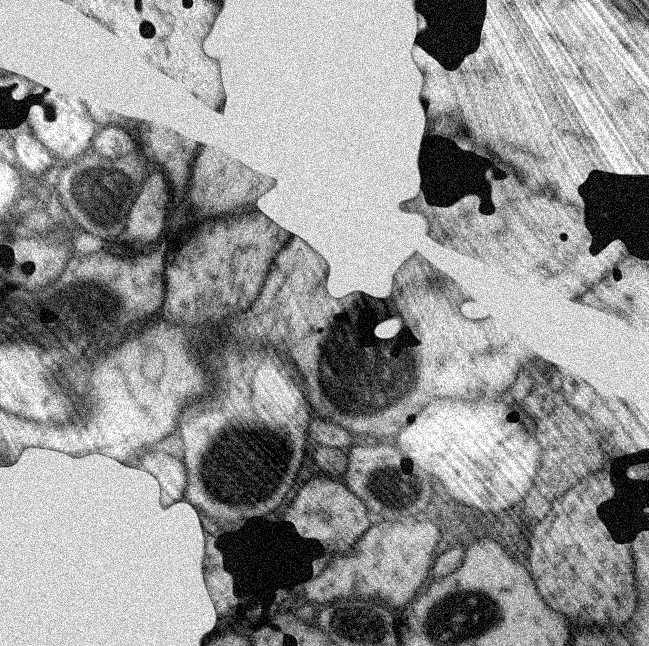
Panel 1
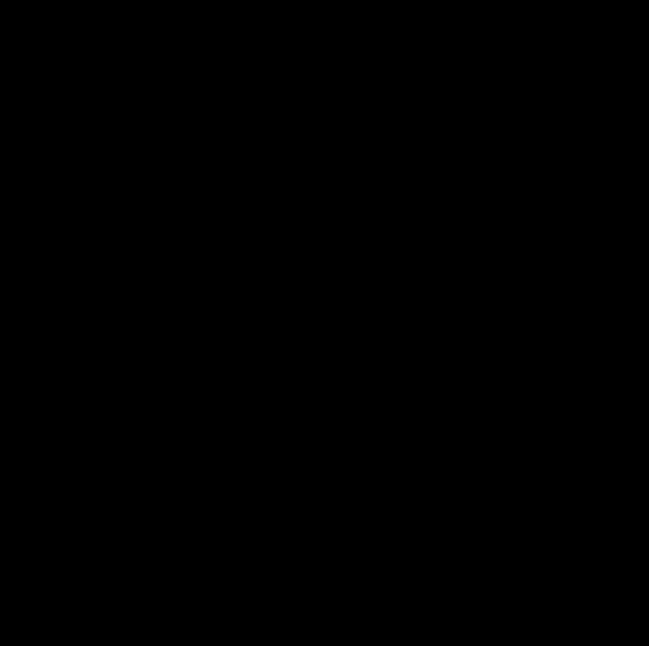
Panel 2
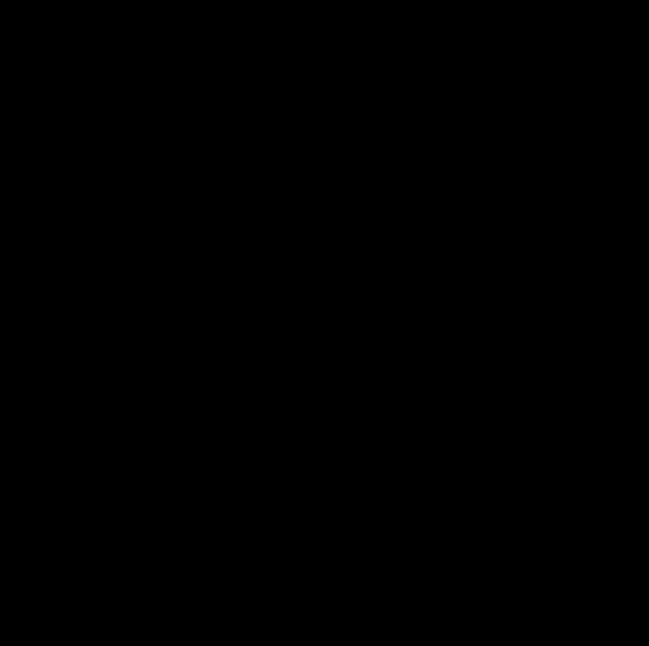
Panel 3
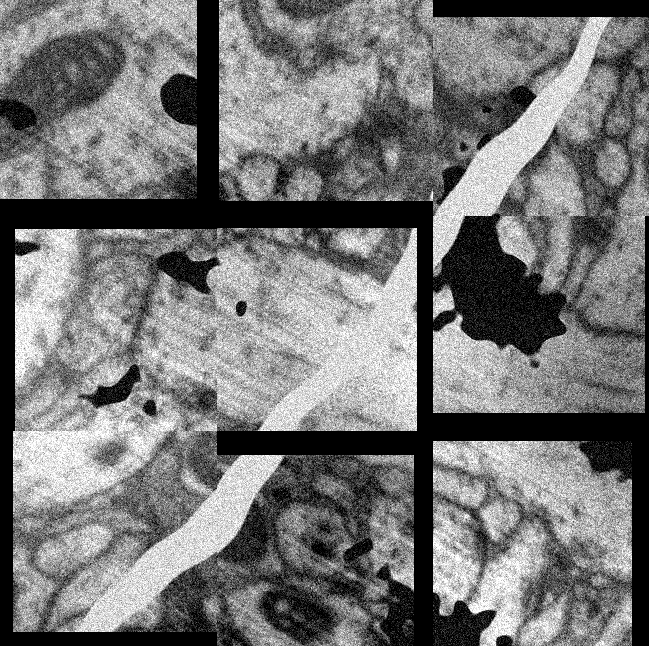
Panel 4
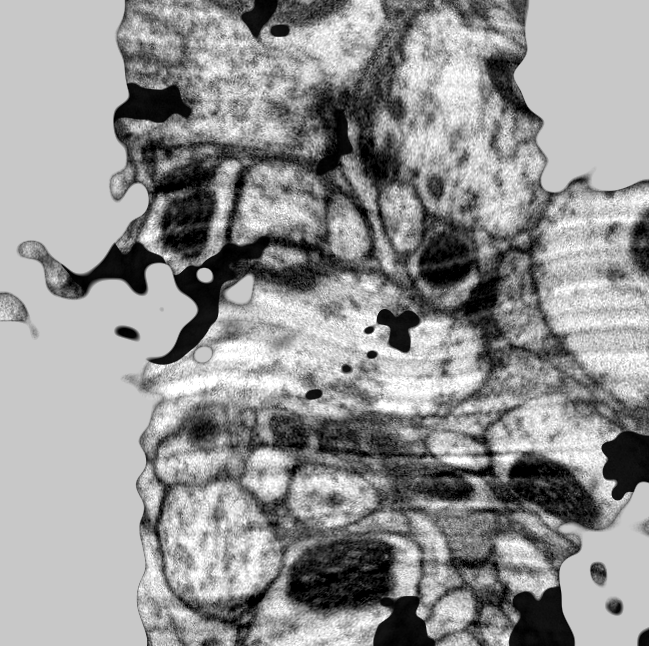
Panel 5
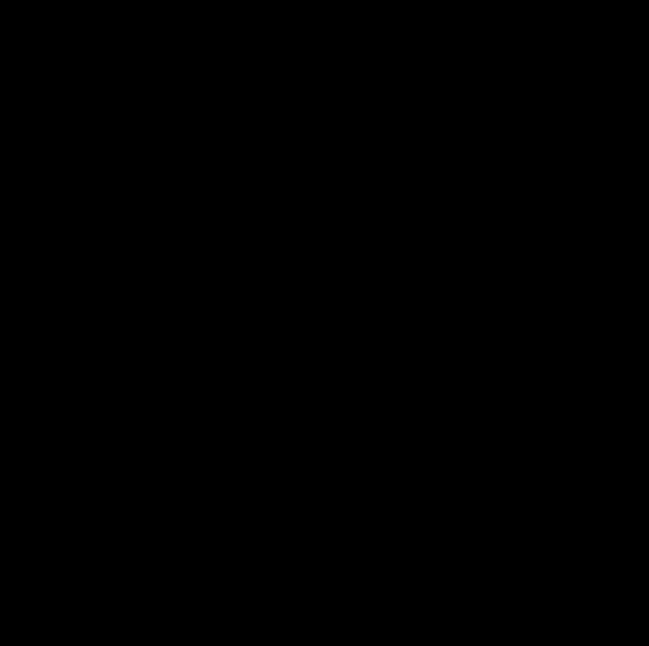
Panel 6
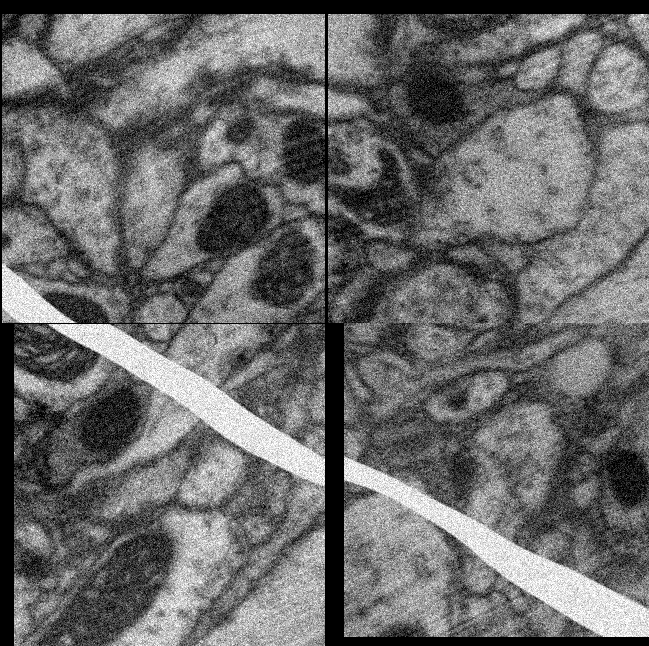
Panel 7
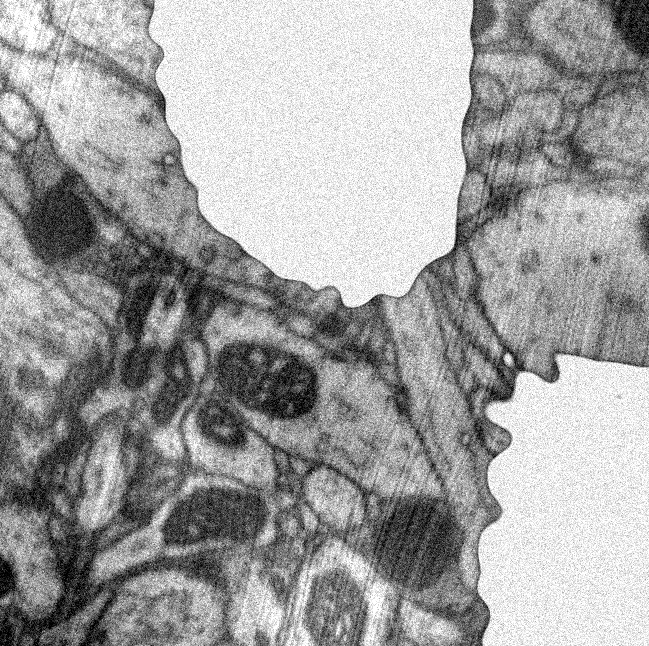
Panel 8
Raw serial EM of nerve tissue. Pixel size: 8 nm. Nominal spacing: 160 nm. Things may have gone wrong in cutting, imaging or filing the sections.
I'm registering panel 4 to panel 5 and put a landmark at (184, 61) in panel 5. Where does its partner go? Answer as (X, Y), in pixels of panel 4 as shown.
(435, 59)

